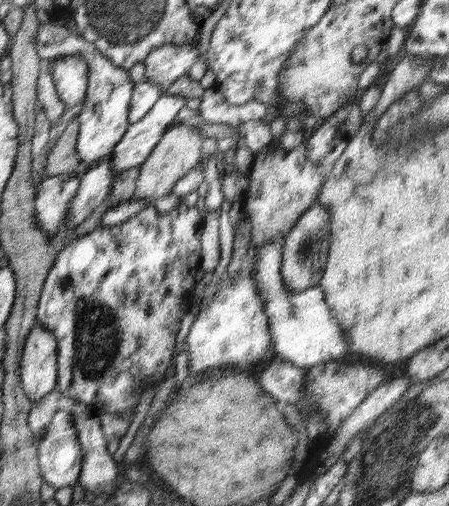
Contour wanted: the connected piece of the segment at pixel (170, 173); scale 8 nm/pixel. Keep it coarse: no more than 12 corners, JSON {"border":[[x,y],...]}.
{"border":[[171,125],[130,200],[154,201],[204,157],[198,128]]}

